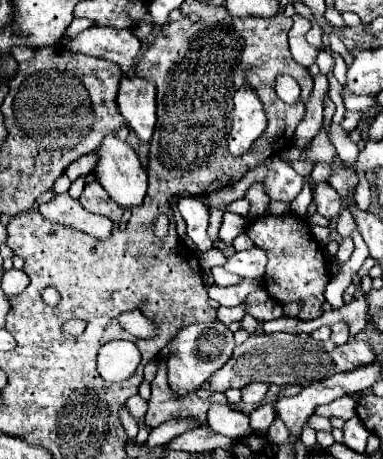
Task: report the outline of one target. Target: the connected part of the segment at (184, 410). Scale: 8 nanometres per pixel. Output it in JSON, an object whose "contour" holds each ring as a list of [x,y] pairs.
{"contour":[[[158,362],[158,372],[156,378],[152,380],[152,396],[148,400],[148,412],[146,412],[146,424],[156,428],[168,418],[180,418],[180,416],[196,416],[200,424],[206,424],[206,412],[212,404],[226,404],[234,408],[232,404],[226,402],[224,394],[214,392],[208,400],[194,396],[184,396],[176,398],[174,392],[170,392],[168,380],[166,380],[166,362]]]}

